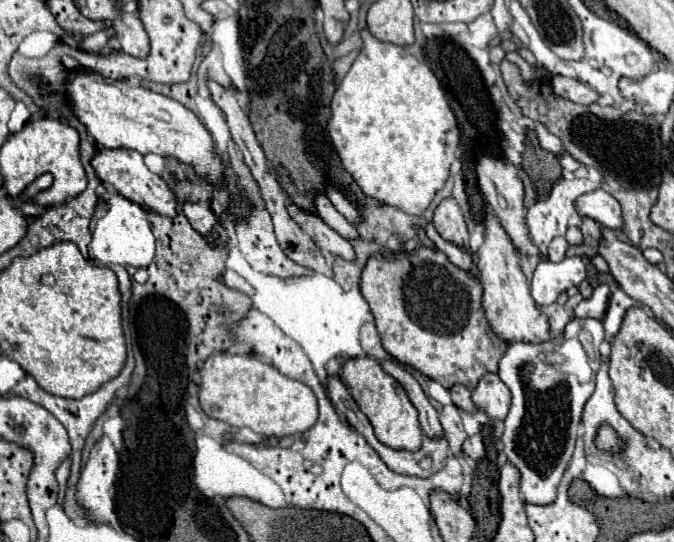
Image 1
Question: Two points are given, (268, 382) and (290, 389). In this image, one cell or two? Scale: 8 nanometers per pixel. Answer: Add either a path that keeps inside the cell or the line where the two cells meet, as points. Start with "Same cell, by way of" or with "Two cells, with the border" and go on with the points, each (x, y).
Same cell, by way of (276, 395)

